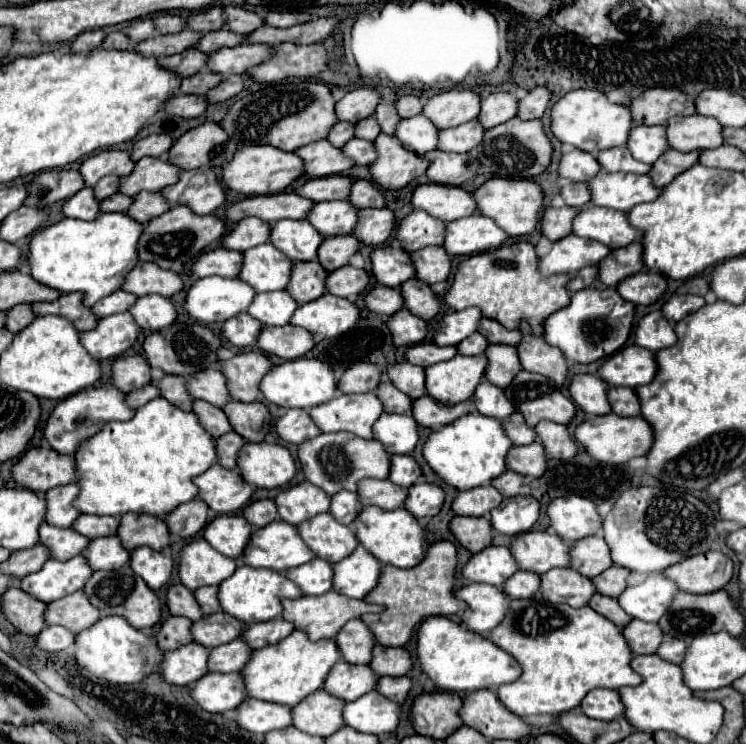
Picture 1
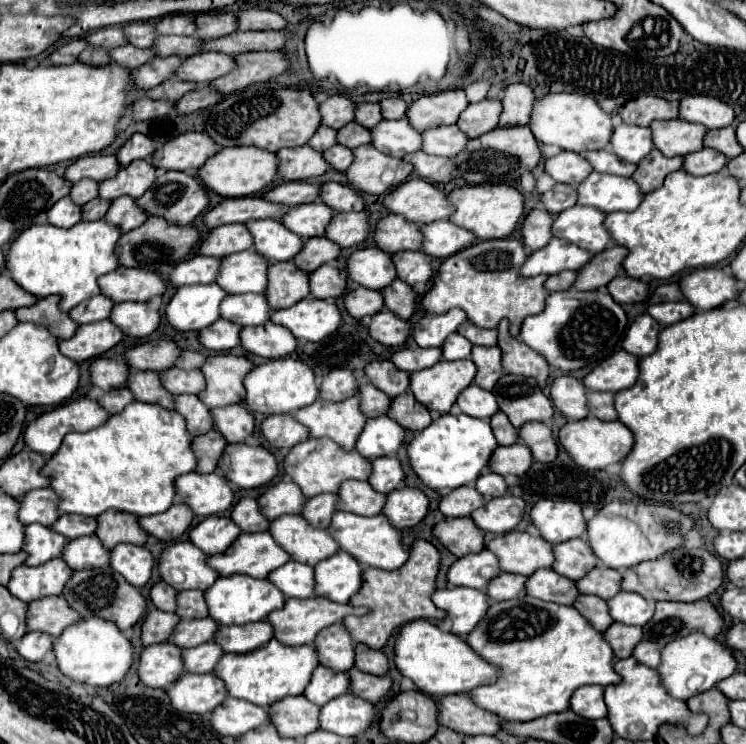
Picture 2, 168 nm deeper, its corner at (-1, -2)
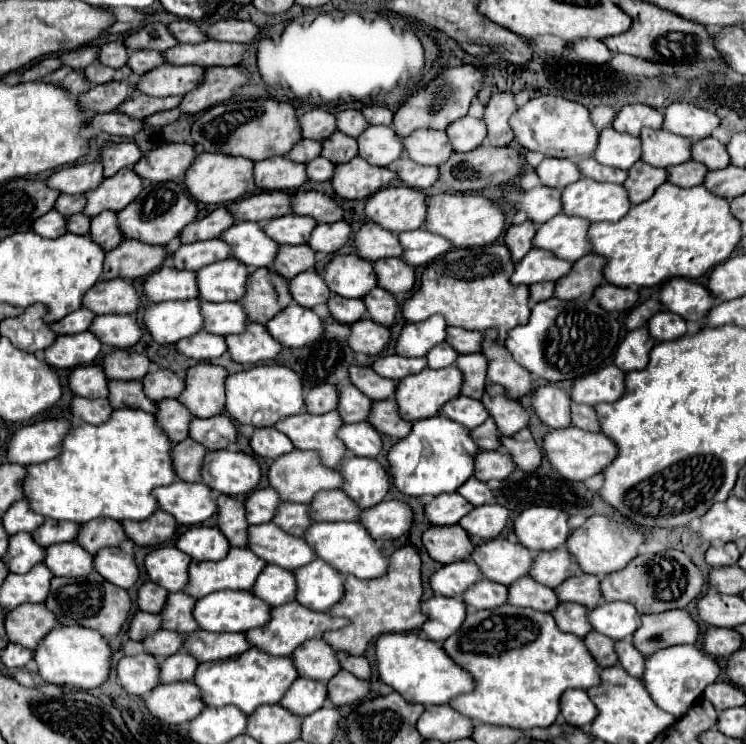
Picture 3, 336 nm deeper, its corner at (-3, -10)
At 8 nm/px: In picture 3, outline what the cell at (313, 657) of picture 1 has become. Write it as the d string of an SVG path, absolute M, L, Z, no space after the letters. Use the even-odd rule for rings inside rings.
M249 648L241 656L235 656L231 660L199 664L193 684L201 688L201 700L205 700L207 706L237 706L241 708L241 712L253 714L261 704L279 704L297 676L299 674L289 656L275 658L257 648Z

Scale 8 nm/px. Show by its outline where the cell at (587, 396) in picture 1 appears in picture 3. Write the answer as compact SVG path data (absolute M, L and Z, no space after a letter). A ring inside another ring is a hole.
M555 384L539 386L531 394L531 406L539 420L549 428L567 428L571 424L571 398Z

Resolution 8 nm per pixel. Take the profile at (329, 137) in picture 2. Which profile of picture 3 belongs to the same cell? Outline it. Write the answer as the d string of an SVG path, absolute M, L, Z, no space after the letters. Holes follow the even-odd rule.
M299 140L289 154L285 154L285 158L289 160L297 160L297 162L309 162L313 158L317 158L321 152L321 142L315 140Z

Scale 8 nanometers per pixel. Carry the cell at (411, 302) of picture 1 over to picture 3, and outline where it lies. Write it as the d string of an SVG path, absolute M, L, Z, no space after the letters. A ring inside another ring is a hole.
M373 288L373 292L365 294L361 300L367 306L369 318L377 320L377 324L381 324L381 326L391 326L393 324L395 312L397 312L397 302L387 290Z

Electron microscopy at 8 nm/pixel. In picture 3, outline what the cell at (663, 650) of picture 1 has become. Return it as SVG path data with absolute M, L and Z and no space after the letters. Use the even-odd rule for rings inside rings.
M631 638L617 640L617 642L615 642L615 652L617 652L617 658L619 658L621 668L623 668L629 676L639 678L639 676L643 674L643 668L645 668L645 656L643 656L641 652L635 650Z

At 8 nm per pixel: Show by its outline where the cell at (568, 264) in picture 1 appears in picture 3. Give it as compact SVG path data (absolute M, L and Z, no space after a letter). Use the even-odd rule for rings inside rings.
M531 248L521 262L515 264L515 272L511 276L511 284L537 284L537 282L555 282L571 270L571 262L553 256L551 252L543 252L539 248Z

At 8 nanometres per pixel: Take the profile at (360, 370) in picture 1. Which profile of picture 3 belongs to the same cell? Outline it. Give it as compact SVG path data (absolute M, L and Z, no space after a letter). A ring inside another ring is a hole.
M321 384L311 388L305 396L305 410L309 414L325 414L337 408L337 388L333 384Z

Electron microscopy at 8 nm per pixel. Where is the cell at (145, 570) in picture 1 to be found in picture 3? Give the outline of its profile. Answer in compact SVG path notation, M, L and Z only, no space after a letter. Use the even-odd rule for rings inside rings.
M101 548L93 556L93 570L121 588L131 588L139 578L133 554L125 554L119 548Z

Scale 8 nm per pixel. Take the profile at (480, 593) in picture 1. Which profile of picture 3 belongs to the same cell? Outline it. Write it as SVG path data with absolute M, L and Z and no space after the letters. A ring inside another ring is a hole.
M433 596L421 604L421 612L427 616L427 622L421 626L421 632L435 642L449 638L465 620L467 606L459 598Z

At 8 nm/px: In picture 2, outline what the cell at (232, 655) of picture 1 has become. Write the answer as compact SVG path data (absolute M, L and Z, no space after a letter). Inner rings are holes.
M215 642L187 648L183 650L185 670L187 672L213 672L215 664L219 662L219 656L223 656L223 648L219 648Z

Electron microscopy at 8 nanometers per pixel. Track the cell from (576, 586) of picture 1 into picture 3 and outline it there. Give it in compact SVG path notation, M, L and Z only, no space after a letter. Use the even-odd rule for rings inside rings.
M523 576L521 580L517 580L517 584L507 588L509 588L509 604L513 606L525 606L525 608L541 610L541 612L551 612L559 604L559 598L555 596L551 588L543 584L535 584L535 580L529 576Z

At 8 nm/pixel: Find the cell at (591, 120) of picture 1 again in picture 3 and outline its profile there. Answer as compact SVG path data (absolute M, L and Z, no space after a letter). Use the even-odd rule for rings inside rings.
M539 96L531 98L521 106L511 118L509 126L515 140L525 150L535 150L553 158L573 158L573 156L593 156L599 132L589 118L589 110L577 102L565 100L561 96Z

